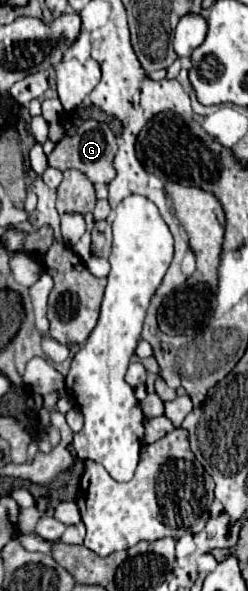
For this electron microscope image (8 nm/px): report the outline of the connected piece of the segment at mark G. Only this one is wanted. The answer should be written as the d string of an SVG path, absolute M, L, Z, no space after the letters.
M87 119L75 135L71 137L63 137L53 153L49 155L49 165L59 169L59 171L67 171L67 169L79 169L83 171L95 185L97 183L109 183L115 177L115 167L113 167L113 159L117 155L117 143L115 143L115 135L109 129L107 123L99 123L95 119Z

